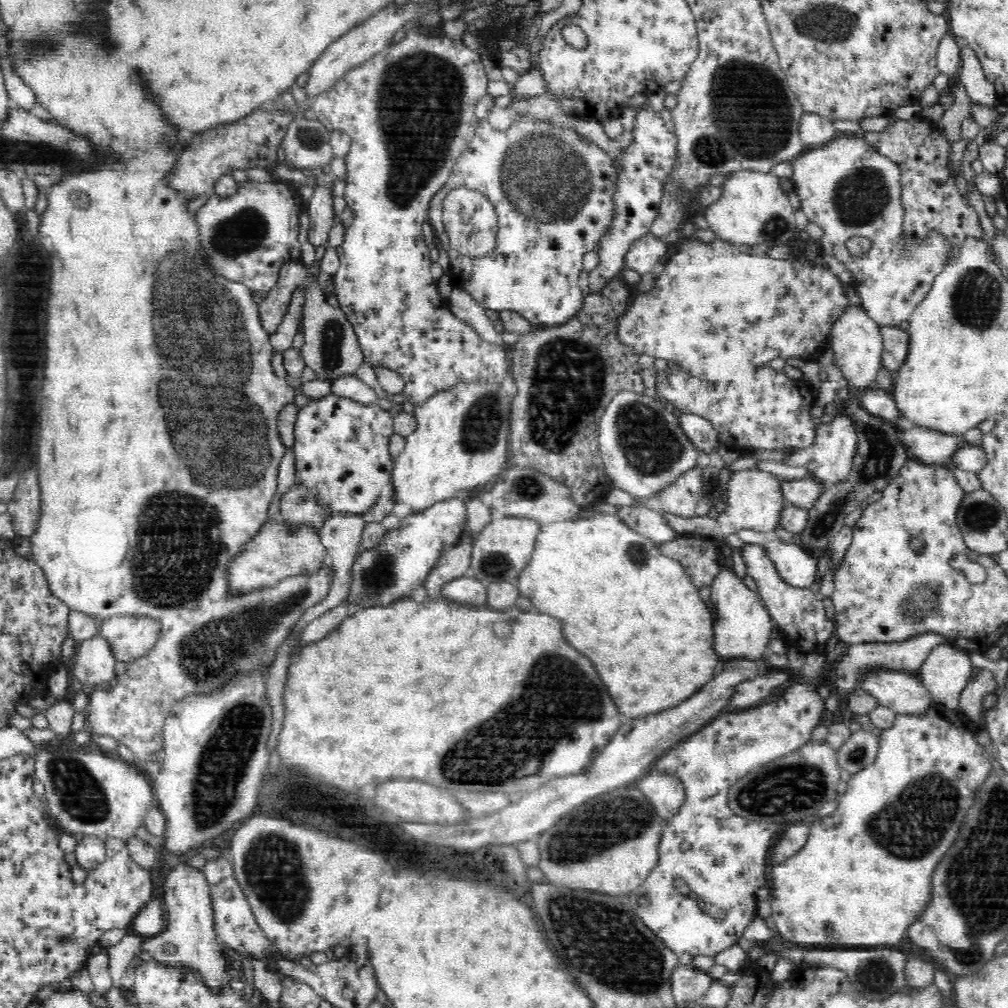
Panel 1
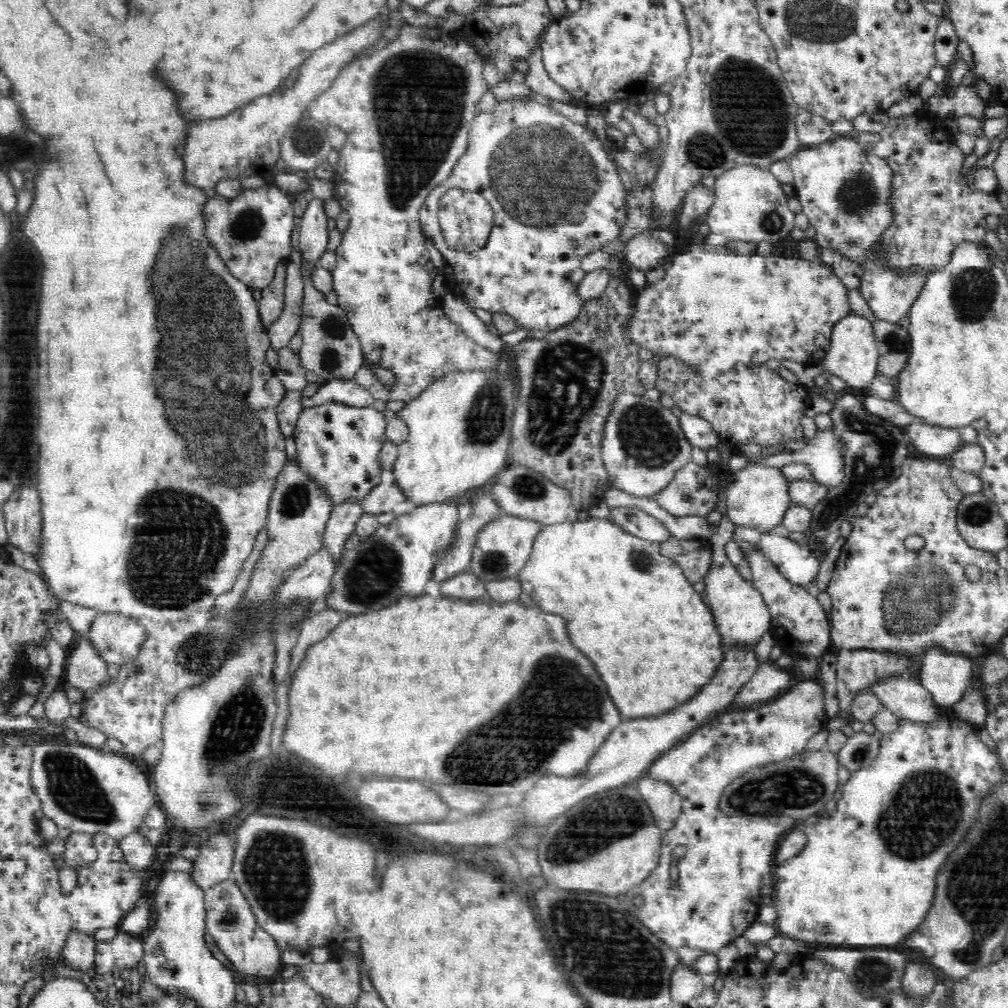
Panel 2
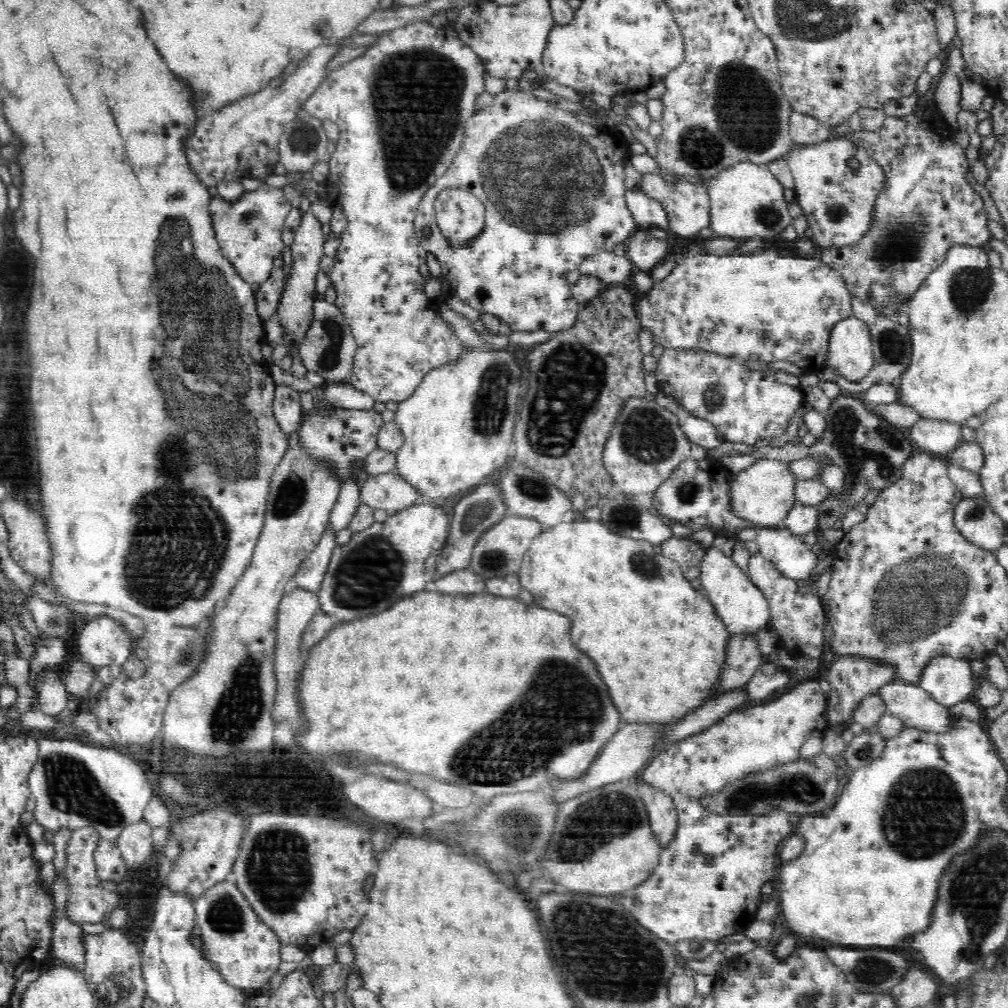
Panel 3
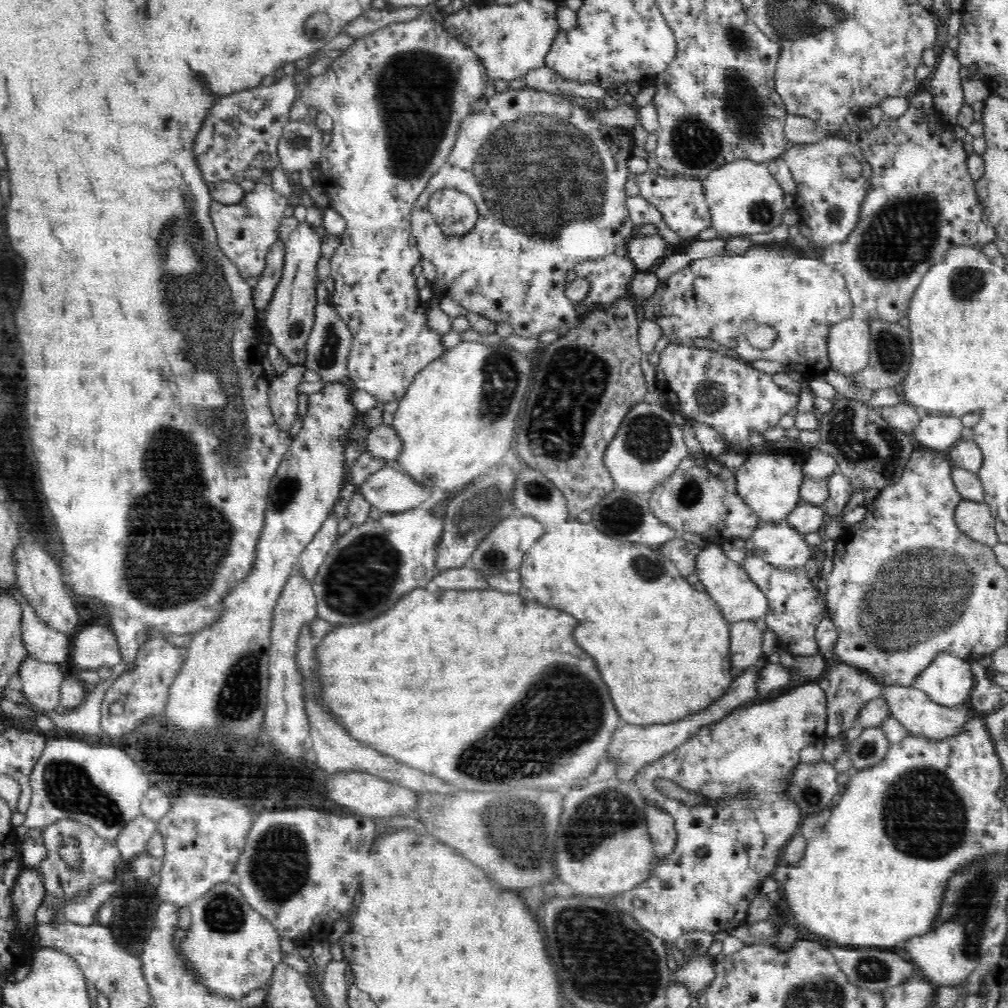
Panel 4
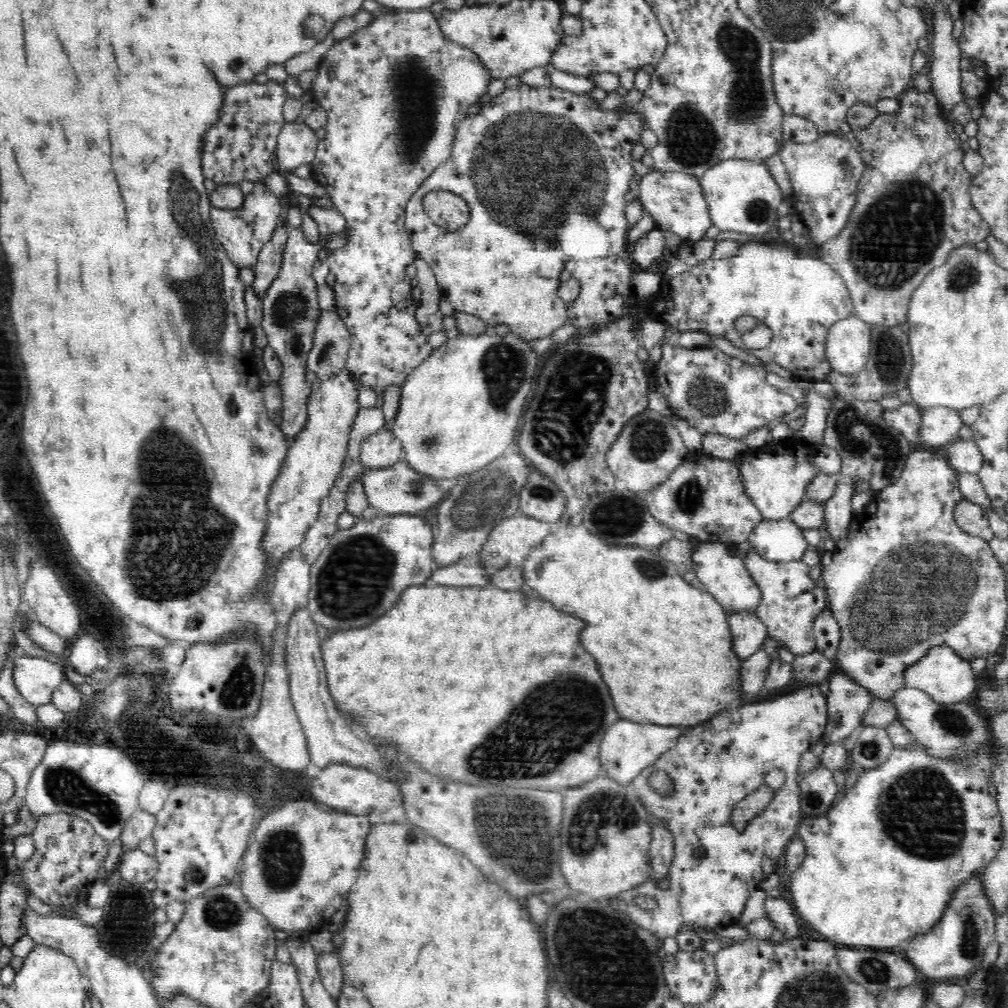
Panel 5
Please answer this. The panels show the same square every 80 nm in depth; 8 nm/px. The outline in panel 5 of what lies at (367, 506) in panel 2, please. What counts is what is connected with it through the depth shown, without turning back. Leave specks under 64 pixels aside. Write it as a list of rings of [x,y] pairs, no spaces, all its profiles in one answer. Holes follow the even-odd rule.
[[[404,460],[388,468],[368,471],[362,483],[369,505],[376,508],[380,516],[418,515],[418,512],[433,507],[445,496],[445,491],[436,483],[436,480],[420,475],[420,472],[414,471]]]

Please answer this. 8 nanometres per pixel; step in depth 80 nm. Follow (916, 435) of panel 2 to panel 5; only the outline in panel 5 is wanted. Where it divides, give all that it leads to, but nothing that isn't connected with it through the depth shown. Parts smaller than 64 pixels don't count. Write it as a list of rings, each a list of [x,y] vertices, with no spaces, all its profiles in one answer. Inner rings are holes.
[[[946,407],[921,409],[921,422],[918,428],[920,447],[946,446],[958,439],[963,423],[958,411]]]

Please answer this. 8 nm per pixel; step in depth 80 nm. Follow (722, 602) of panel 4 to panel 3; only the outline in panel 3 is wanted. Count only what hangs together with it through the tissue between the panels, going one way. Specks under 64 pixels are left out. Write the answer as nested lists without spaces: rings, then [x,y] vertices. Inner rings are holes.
[[[713,544],[707,549],[706,557],[701,565],[699,578],[707,599],[714,605],[716,615],[724,623],[726,631],[731,635],[754,635],[766,629],[770,620],[769,606],[763,593],[749,580],[734,561],[718,550]]]

